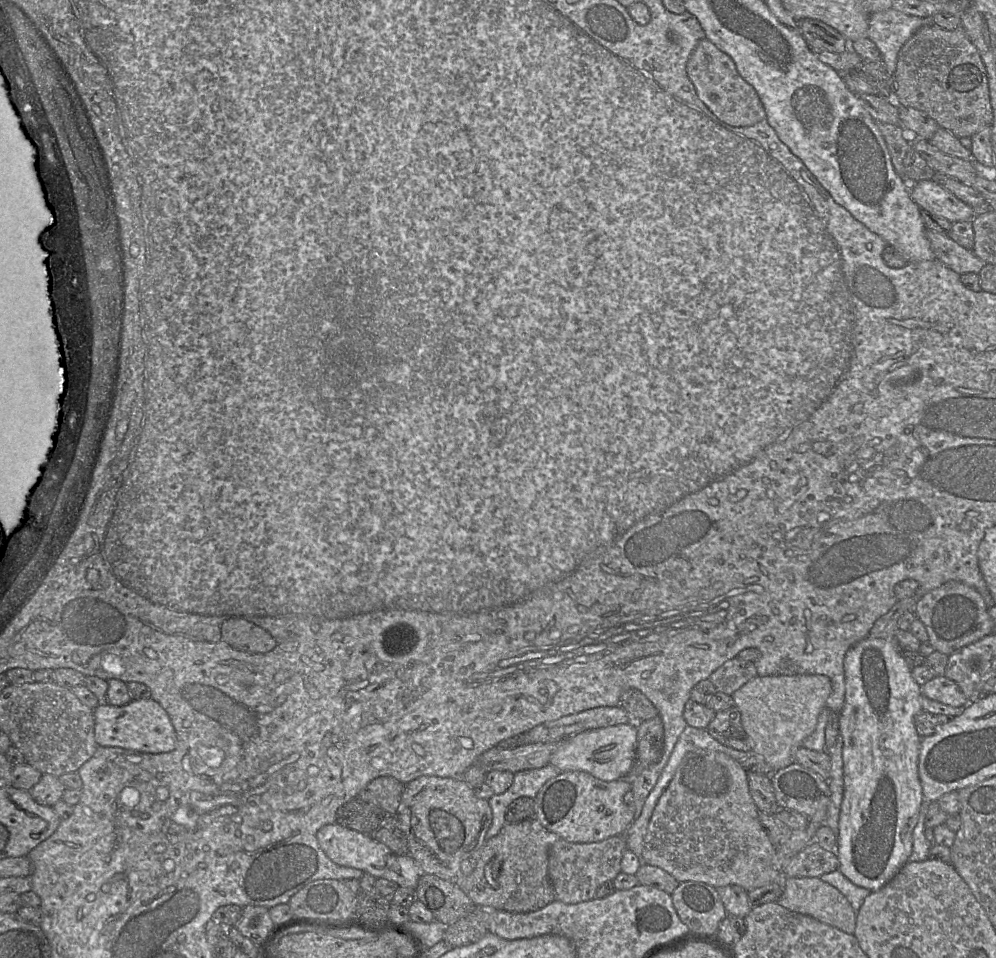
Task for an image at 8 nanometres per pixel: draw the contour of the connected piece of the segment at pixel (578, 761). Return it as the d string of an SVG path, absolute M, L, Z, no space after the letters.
M637 723L619 724L577 733L561 741L549 764L561 772L583 771L603 780L613 781L628 776L635 762Z

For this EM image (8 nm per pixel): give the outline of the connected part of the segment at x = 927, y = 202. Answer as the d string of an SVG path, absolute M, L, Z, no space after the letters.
M923 180L909 185L912 200L921 210L945 218L950 223L971 221L974 209L934 180Z

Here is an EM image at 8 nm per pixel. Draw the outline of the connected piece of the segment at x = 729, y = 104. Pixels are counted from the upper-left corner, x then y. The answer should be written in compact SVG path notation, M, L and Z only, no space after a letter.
M707 38L699 41L691 53L686 72L699 99L720 121L733 127L747 127L766 119L765 109L754 88L739 75L733 60Z

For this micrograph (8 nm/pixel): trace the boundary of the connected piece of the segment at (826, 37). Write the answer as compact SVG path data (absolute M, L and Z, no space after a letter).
M801 19L797 26L807 44L833 53L843 53L849 48L849 42L843 35L819 20Z

